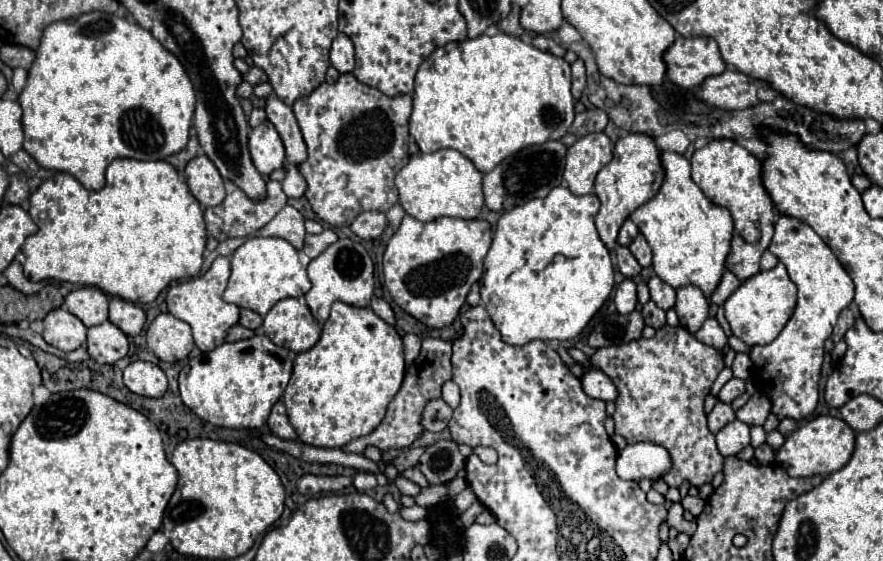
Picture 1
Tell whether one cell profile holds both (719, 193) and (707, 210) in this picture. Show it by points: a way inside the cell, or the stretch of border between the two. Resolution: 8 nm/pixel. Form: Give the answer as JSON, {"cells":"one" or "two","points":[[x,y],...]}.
{"cells":"two","points":[[690,160],[692,181],[700,187],[702,193],[708,199],[714,201],[716,205],[726,207],[734,222],[730,250],[725,260],[725,270]]}

